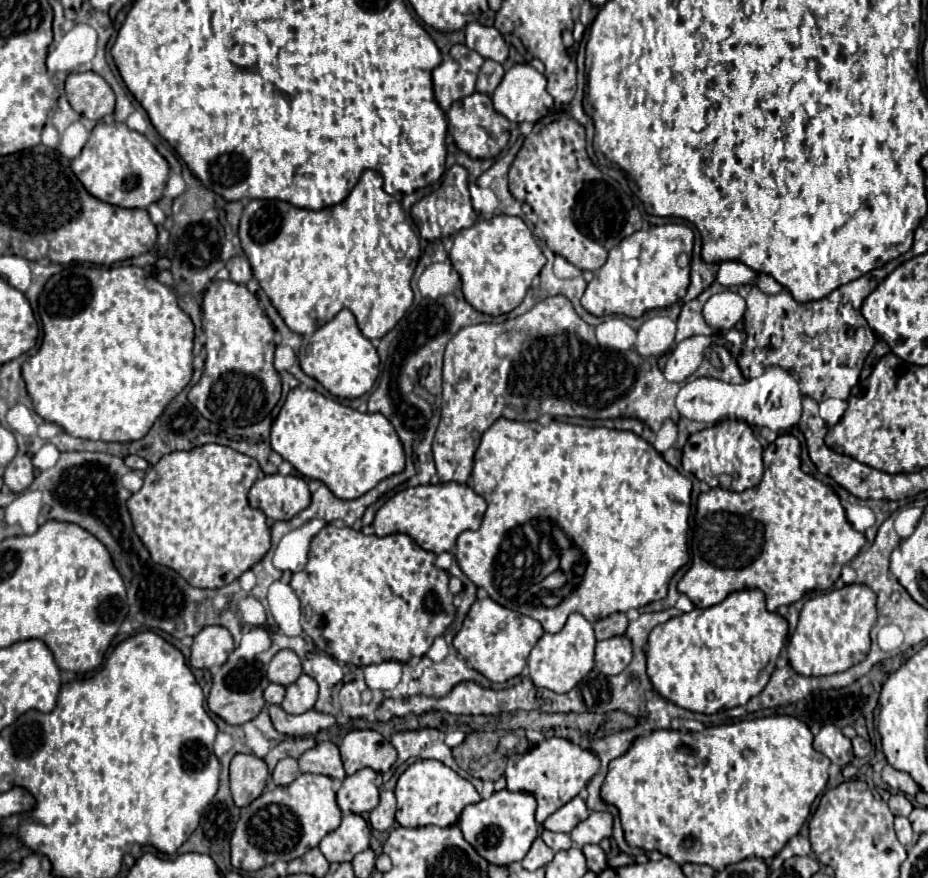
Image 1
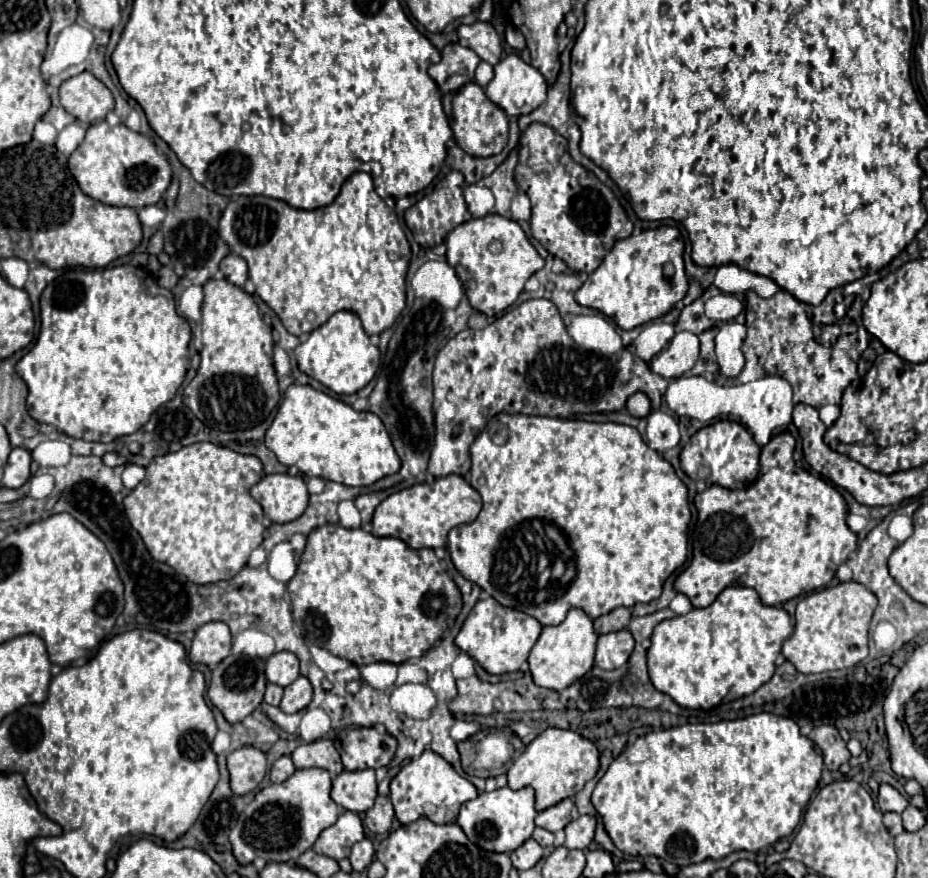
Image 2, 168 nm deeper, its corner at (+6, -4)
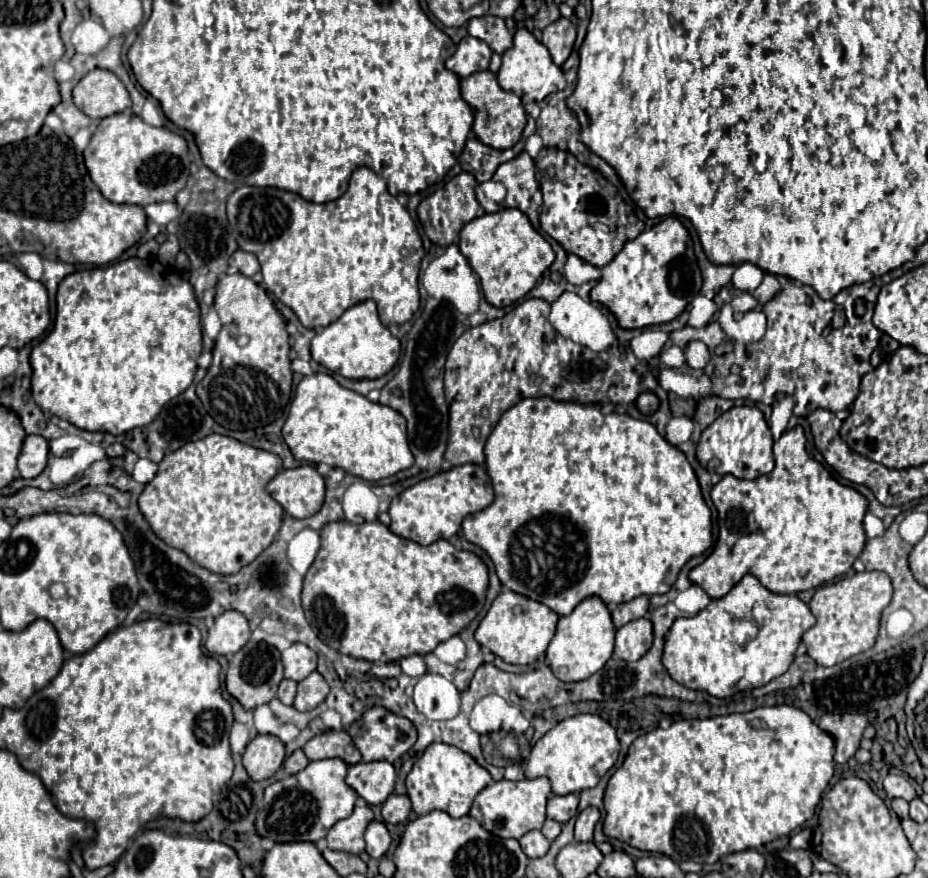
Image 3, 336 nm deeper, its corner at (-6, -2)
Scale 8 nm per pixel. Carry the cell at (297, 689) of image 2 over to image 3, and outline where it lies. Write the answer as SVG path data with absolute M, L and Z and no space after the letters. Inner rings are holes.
M312 672L308 678L298 682L298 694L294 700L294 708L302 712L312 710L326 700L328 692L330 692L328 682L318 672Z

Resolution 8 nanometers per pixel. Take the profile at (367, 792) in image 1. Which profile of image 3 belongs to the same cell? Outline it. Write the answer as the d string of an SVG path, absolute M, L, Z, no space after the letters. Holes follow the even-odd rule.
M358 762L348 766L346 784L366 800L366 804L382 804L392 792L396 770L390 762Z

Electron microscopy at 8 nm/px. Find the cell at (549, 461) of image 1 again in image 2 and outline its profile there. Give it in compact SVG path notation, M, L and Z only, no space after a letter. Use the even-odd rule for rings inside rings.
M498 414L498 422L504 422L510 430L508 442L504 446L496 446L488 430L482 430L474 444L470 446L472 454L472 470L470 470L470 484L482 496L482 510L474 522L460 524L450 530L448 534L448 550L456 564L456 568L470 580L476 582L482 590L486 590L494 600L502 606L516 608L534 616L544 626L558 626L570 608L582 608L590 618L598 618L602 614L612 612L614 608L626 606L632 608L638 602L652 602L662 594L664 580L680 568L688 558L688 522L692 518L690 504L688 504L688 490L684 482L676 476L672 464L664 460L658 452L654 452L640 436L640 432L626 424L616 422L586 422L586 420L564 420L564 418L548 418L548 416L526 416L526 414ZM536 568L548 568L550 574L542 576Z

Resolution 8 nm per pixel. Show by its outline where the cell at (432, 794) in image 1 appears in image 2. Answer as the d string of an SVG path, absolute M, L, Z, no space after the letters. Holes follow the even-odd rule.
M424 750L422 756L402 766L396 778L390 782L390 798L396 810L396 818L402 824L410 824L420 816L428 816L436 824L454 822L460 806L476 796L478 792L474 784L468 782L464 776L460 776L450 762L446 762L442 756L438 756L432 750Z

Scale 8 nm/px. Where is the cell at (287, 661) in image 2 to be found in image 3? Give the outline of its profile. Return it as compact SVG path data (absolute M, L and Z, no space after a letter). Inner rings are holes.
M292 644L282 652L282 666L284 678L300 682L316 670L316 652L312 652L306 644Z

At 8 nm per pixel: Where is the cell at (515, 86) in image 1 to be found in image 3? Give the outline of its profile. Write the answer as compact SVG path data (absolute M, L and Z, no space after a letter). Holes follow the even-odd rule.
M524 28L516 30L514 46L510 50L506 50L502 56L502 66L498 70L498 82L504 90L520 96L520 100L524 104L542 102L552 92L566 88L566 78L564 78L562 70L558 66L554 66L548 50L540 42L536 42L536 38Z

